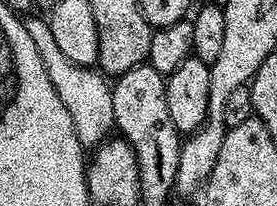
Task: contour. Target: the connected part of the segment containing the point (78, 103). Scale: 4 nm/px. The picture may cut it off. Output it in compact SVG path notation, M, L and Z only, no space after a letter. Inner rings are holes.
M43 16L31 17L24 21L24 26L30 39L34 39L34 47L38 47L38 55L42 55L42 67L46 67L46 75L50 75L50 83L54 83L54 91L58 91L58 99L62 99L62 107L66 107L70 115L70 123L74 123L74 135L78 135L81 145L85 147L101 145L116 127L112 85L105 74L95 68L70 63L70 59L62 55L47 20Z

